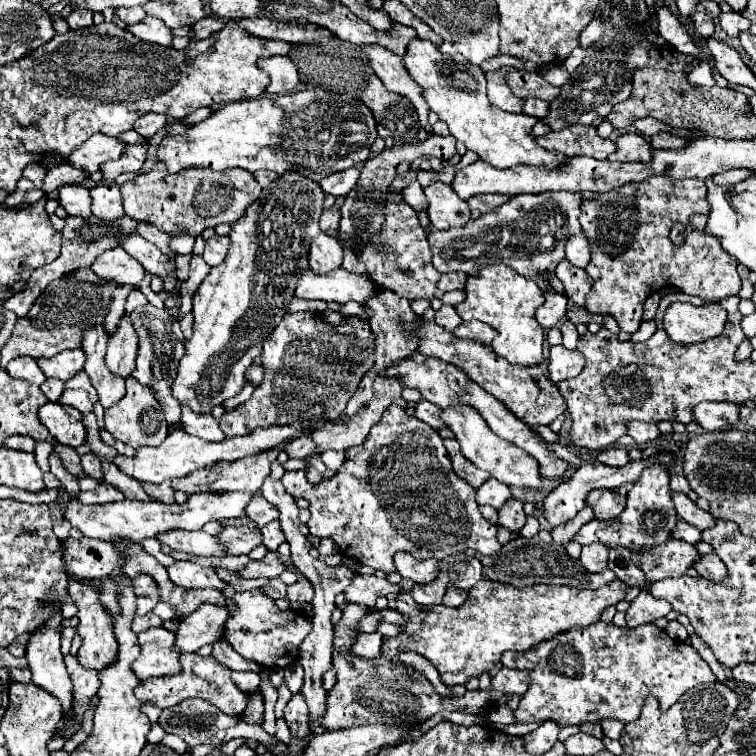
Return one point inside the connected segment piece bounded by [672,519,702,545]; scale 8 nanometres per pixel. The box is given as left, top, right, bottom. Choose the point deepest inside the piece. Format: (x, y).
(687, 533)

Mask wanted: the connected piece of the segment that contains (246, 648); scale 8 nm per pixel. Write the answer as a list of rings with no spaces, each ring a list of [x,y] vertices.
[[[258,589],[246,593],[234,593],[234,607],[228,609],[228,619],[224,625],[224,639],[236,649],[242,657],[256,661],[266,669],[284,669],[298,659],[298,651],[306,635],[310,633],[312,621],[294,609],[278,609],[276,603],[260,593]]]

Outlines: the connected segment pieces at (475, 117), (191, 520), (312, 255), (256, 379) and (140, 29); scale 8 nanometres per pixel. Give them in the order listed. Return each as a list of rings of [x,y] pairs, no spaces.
[[[412,39],[404,55],[404,65],[410,77],[422,87],[422,95],[434,111],[450,129],[450,135],[456,141],[462,141],[468,151],[474,151],[482,161],[490,163],[496,169],[508,169],[514,165],[542,165],[546,169],[560,169],[566,165],[568,157],[556,151],[542,149],[534,135],[532,127],[538,119],[530,115],[506,113],[494,107],[486,97],[486,79],[484,71],[470,63],[456,63],[450,55],[444,55],[430,41]]]
[[[194,493],[186,503],[164,505],[158,501],[116,501],[104,505],[82,505],[76,499],[68,499],[62,511],[64,519],[70,521],[72,527],[82,531],[84,537],[96,537],[104,541],[114,541],[118,537],[128,537],[132,541],[142,541],[146,537],[156,537],[158,533],[170,529],[186,529],[198,531],[202,525],[220,519],[238,519],[246,517],[246,505],[250,503],[252,493]]]
[[[320,233],[310,243],[308,261],[310,261],[310,267],[318,273],[336,269],[342,265],[342,247],[338,245],[338,241],[334,237]]]
[[[250,365],[246,369],[246,375],[244,375],[246,383],[252,383],[254,387],[262,385],[262,379],[264,379],[264,367],[262,365]]]
[[[144,17],[140,23],[128,25],[126,31],[148,43],[156,43],[164,47],[170,47],[172,43],[172,31],[166,29],[166,25],[162,25],[162,21],[156,21],[154,17]]]

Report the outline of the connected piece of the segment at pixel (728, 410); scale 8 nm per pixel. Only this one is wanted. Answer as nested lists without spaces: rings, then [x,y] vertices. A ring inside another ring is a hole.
[[[698,403],[694,409],[694,421],[704,431],[728,429],[738,423],[738,405],[734,403]]]

